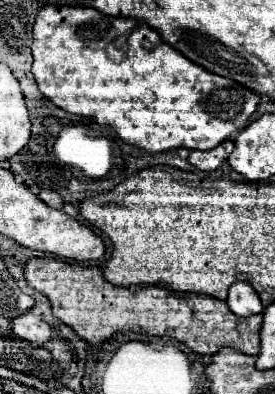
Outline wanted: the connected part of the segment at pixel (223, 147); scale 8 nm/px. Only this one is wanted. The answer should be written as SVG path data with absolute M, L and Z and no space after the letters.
M224 140L222 144L218 144L216 148L212 148L212 150L206 150L206 152L202 152L202 150L192 150L190 154L188 154L188 162L192 164L192 166L196 166L198 170L202 170L202 172L212 172L212 170L216 170L226 158L228 158L228 154L234 150L234 144L232 144L232 140Z

